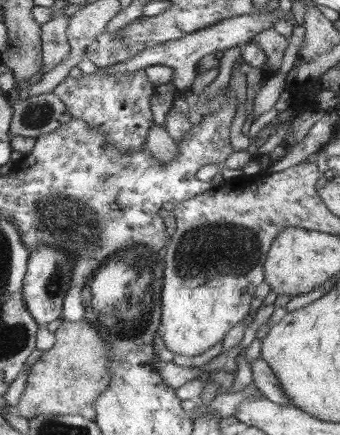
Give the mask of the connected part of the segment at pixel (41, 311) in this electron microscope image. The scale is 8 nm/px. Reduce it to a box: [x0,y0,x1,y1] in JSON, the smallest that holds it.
[22,246,73,326]

